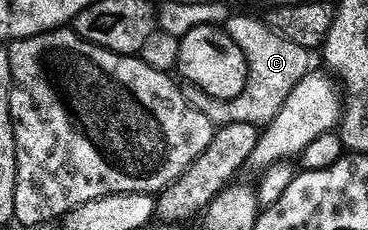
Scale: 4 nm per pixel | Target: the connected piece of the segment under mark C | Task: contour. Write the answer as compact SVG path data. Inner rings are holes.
M250 18L246 22L246 42L244 38L244 49L250 75L248 84L240 96L231 102L221 102L210 98L210 110L200 106L200 112L208 116L208 120L214 122L215 127L221 128L232 124L252 124L259 128L265 127L274 121L274 118L284 108L288 96L304 80L304 76L312 73L310 66L311 51L300 48L300 44L292 44L286 35L275 30L273 25L261 22L258 18Z

